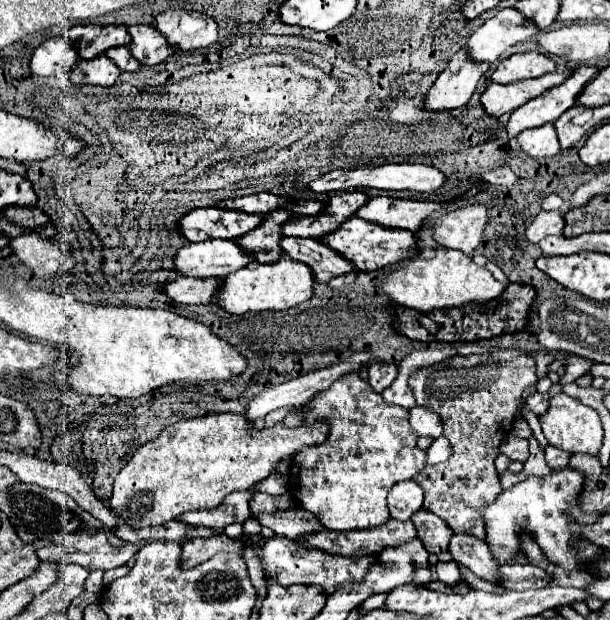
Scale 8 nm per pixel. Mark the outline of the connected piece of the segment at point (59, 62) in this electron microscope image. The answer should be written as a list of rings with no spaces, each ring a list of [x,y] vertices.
[[[56,36],[40,44],[30,60],[30,70],[38,76],[66,76],[74,70],[80,56],[68,44],[66,36]]]

